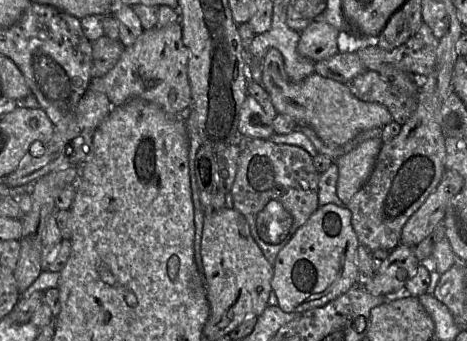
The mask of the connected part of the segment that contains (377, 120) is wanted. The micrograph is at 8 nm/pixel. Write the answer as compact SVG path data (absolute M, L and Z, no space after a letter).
M276 48L267 51L262 68L262 86L268 92L277 113L293 118L297 122L297 128L312 128L326 143L343 145L362 131L383 128L392 121L392 116L384 105L358 99L344 83L316 73L300 82L293 82L285 71L283 56Z

